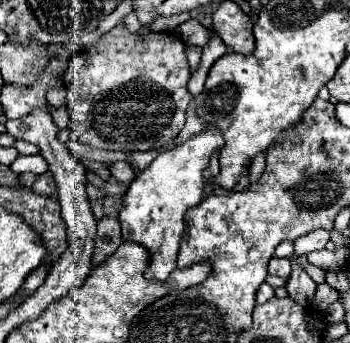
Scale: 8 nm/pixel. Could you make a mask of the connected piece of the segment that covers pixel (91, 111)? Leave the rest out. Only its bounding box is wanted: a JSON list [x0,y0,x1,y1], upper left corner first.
[66,24,192,152]

